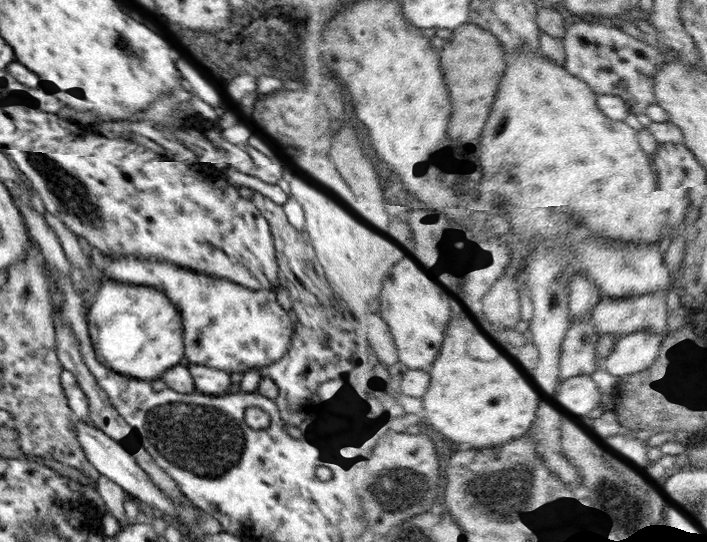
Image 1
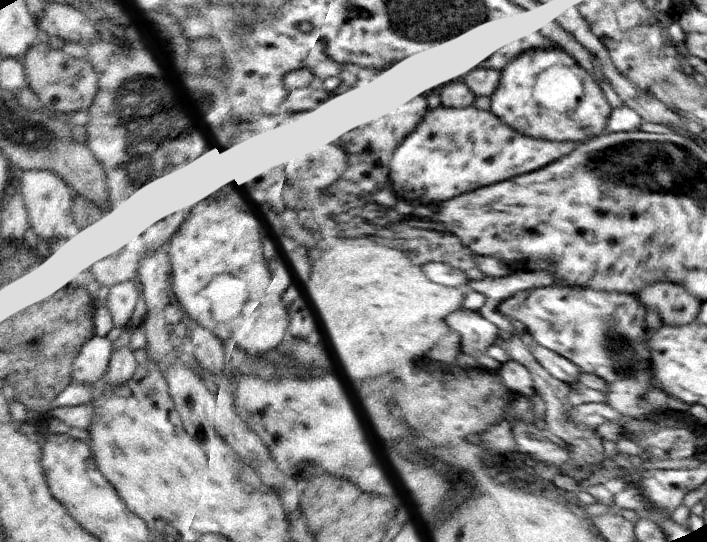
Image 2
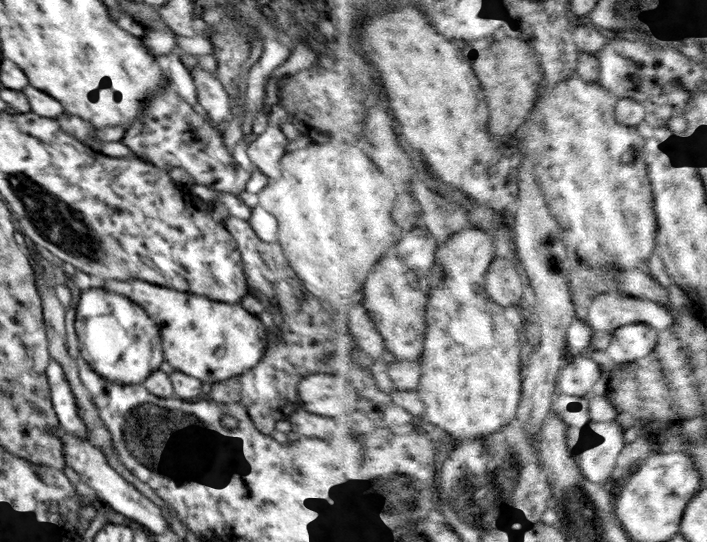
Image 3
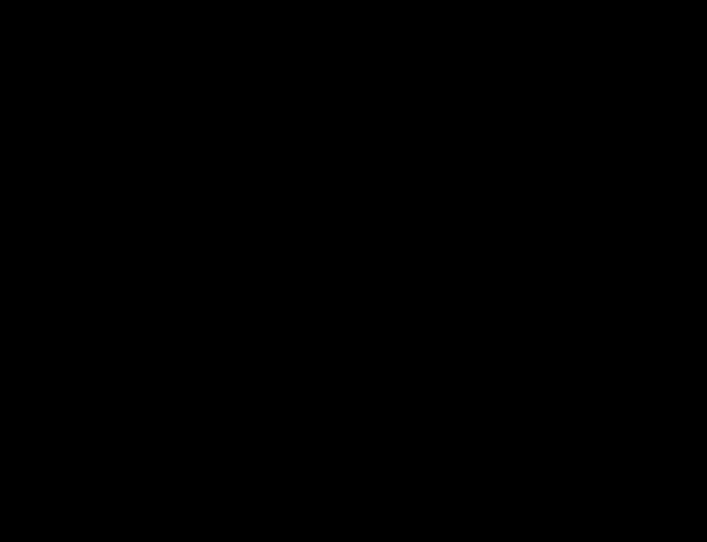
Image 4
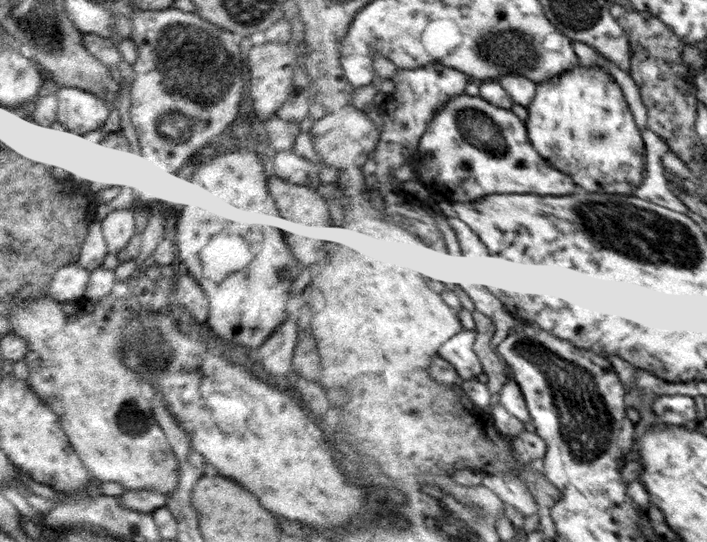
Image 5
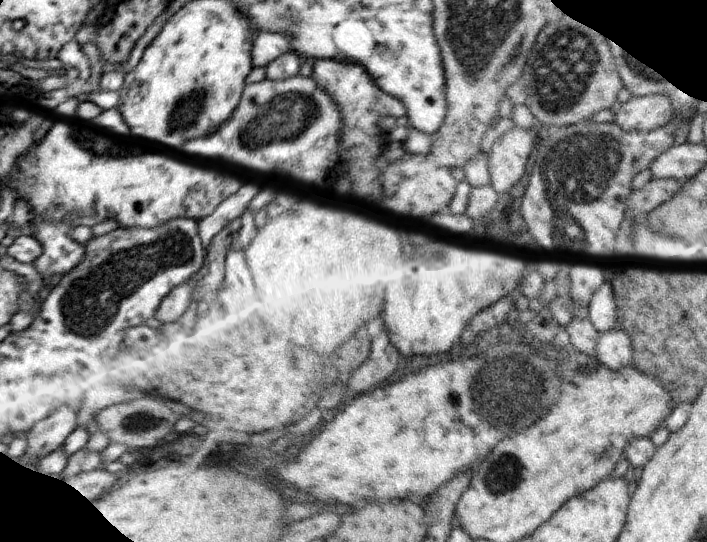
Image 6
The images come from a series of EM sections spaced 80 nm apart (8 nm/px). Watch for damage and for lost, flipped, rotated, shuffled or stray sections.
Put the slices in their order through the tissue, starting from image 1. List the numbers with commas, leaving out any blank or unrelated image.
1, 3, 2, 5, 6

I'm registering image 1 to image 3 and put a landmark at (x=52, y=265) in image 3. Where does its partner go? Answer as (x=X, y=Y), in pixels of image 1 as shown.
(x=66, y=249)

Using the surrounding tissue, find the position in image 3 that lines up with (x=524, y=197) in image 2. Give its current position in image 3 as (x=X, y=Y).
(x=179, y=269)

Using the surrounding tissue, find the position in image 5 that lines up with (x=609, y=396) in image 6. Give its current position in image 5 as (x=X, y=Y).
(x=55, y=320)

